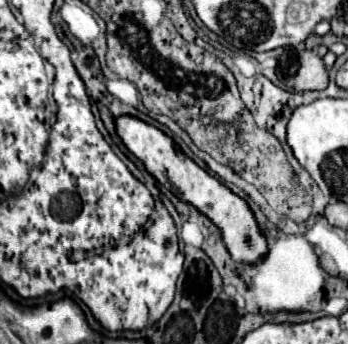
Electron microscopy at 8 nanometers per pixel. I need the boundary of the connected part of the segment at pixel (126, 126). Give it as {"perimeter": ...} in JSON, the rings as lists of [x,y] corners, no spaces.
{"perimeter":[[[117,116],[115,118],[115,132],[123,140],[123,144],[145,164],[147,172],[157,178],[165,188],[169,188],[177,198],[183,202],[193,204],[199,212],[203,212],[207,218],[211,218],[219,230],[223,232],[225,246],[235,262],[247,262],[255,264],[257,260],[265,258],[267,254],[267,240],[259,232],[259,226],[253,218],[253,212],[249,210],[247,202],[233,194],[221,180],[205,172],[201,166],[197,166],[189,156],[185,156],[173,140],[161,132],[159,128],[135,118],[135,116]]]}

